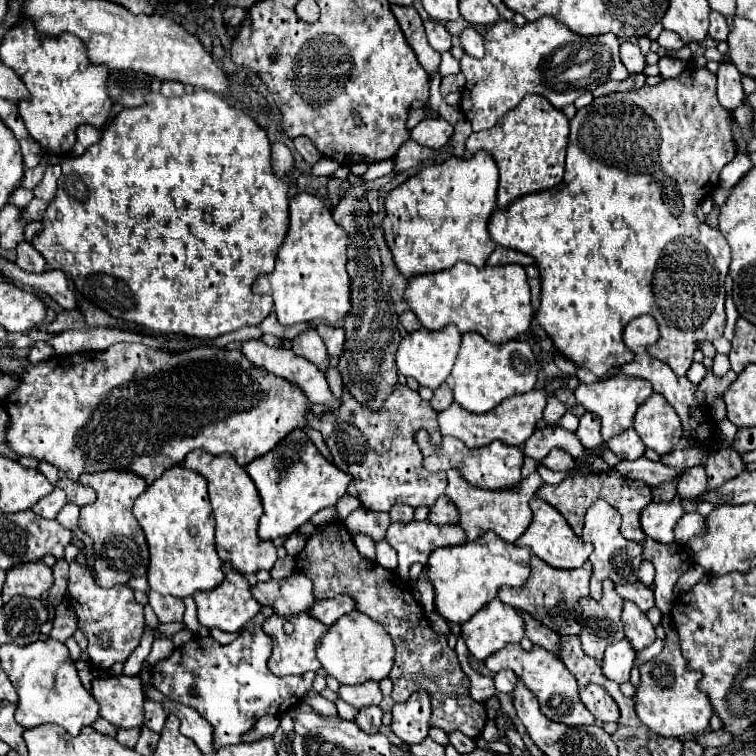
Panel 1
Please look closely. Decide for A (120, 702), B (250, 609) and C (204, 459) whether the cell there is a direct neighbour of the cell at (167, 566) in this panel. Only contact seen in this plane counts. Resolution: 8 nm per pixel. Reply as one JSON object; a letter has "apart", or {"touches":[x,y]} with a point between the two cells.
{"A":"apart","B":{"touches":[216,585]},"C":{"touches":[211,507]}}

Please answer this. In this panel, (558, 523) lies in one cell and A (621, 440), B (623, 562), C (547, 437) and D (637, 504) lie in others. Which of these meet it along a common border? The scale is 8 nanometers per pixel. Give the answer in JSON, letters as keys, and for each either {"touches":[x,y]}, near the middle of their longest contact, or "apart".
{"A":"apart","B":{"touches":[589,543]},"C":"apart","D":{"touches":[560,514]}}

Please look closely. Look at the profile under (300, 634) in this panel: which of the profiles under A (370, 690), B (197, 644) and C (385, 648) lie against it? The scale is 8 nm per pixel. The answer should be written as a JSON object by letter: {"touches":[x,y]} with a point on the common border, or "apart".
{"A":"apart","B":{"touches":[269,654]},"C":{"touches":[315,648]}}

